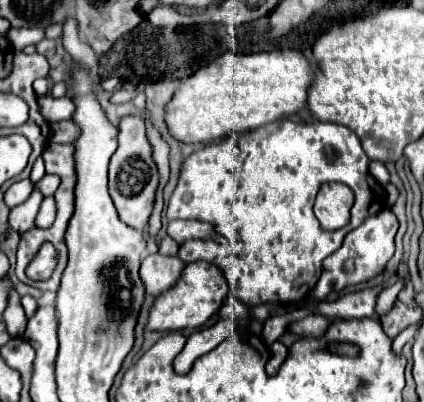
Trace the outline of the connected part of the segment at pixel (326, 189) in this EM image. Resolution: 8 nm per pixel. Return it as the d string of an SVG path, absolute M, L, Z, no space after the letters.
M323 184L315 200L315 216L325 230L343 228L349 222L353 192L345 184Z

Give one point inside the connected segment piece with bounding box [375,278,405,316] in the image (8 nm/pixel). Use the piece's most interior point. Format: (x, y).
(385, 301)

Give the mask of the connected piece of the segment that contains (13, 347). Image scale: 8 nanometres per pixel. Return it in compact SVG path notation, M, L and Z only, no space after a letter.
M11 338L1 348L1 356L5 358L7 366L20 372L21 382L23 386L27 386L33 370L33 358L35 358L35 350L31 348L31 344L25 338Z

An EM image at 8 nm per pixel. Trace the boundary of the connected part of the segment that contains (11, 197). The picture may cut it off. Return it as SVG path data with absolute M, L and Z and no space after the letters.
M27 178L27 180L19 180L19 182L11 184L9 190L5 192L5 204L7 204L9 208L13 208L13 206L25 202L31 192L33 192L33 182L31 182L29 178Z

